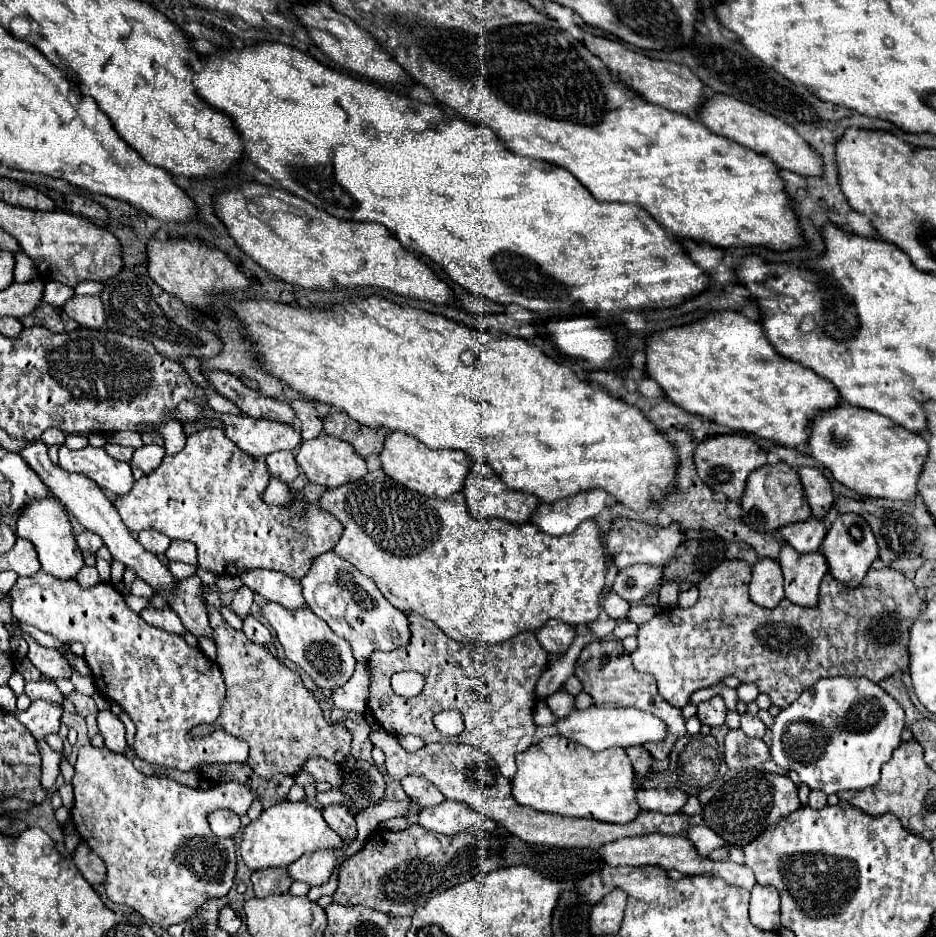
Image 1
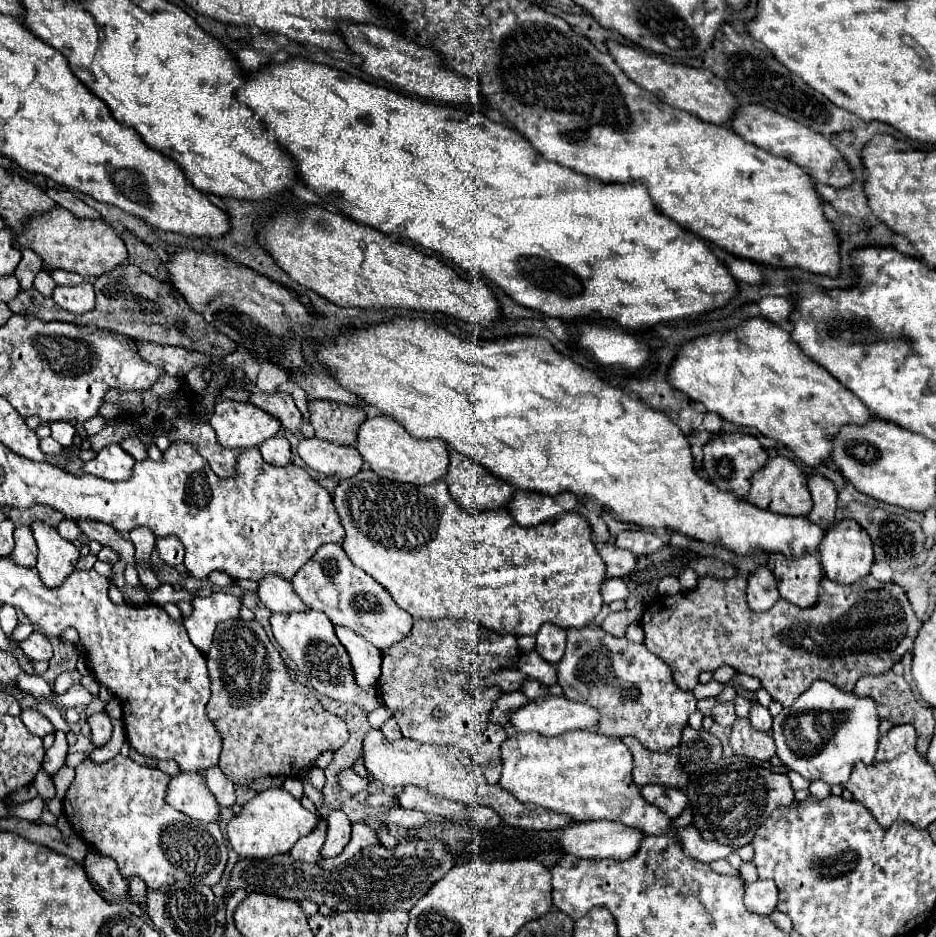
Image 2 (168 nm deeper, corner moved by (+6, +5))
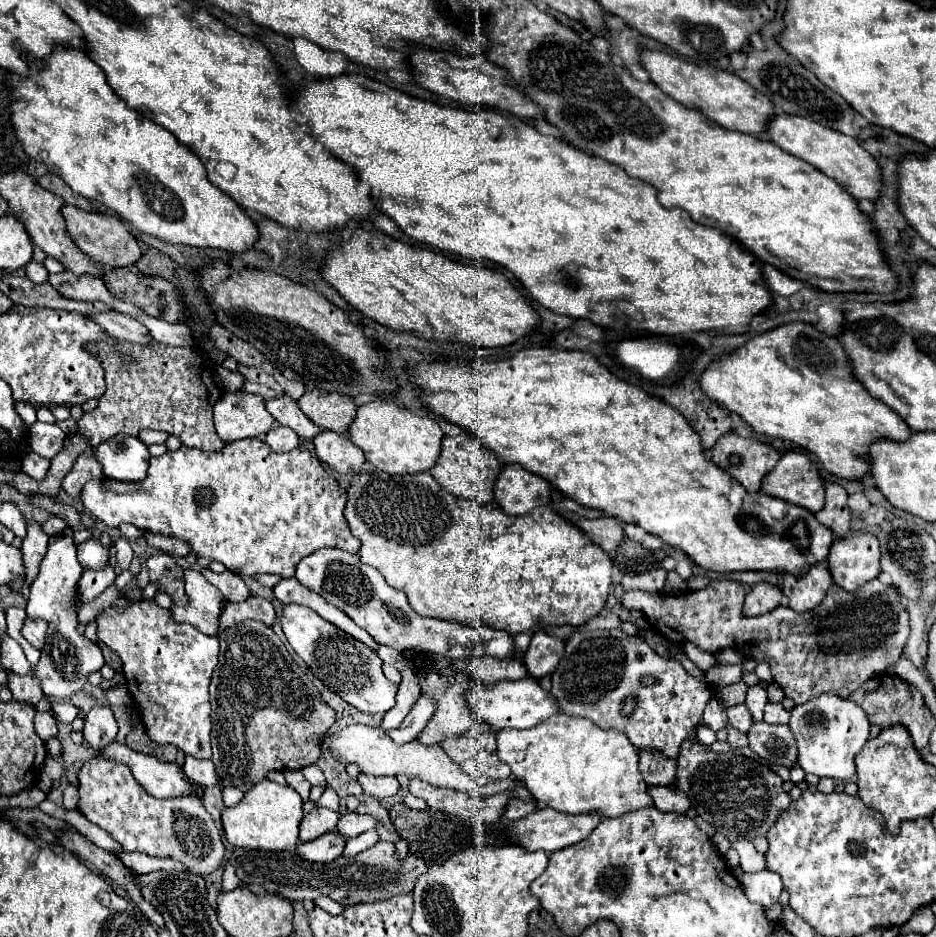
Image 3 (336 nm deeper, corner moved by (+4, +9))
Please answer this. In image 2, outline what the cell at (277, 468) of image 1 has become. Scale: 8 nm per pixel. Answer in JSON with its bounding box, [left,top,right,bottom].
[259,435,291,465]

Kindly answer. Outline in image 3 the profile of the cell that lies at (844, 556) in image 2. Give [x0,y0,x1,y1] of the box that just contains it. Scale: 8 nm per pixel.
[827,531,879,591]

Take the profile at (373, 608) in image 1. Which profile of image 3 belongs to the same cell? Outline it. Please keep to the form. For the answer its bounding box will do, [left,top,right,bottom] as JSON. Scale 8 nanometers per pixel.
[297,549,515,661]

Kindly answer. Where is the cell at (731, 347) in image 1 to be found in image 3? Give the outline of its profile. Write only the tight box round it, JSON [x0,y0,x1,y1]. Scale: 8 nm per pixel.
[699,321,911,479]

